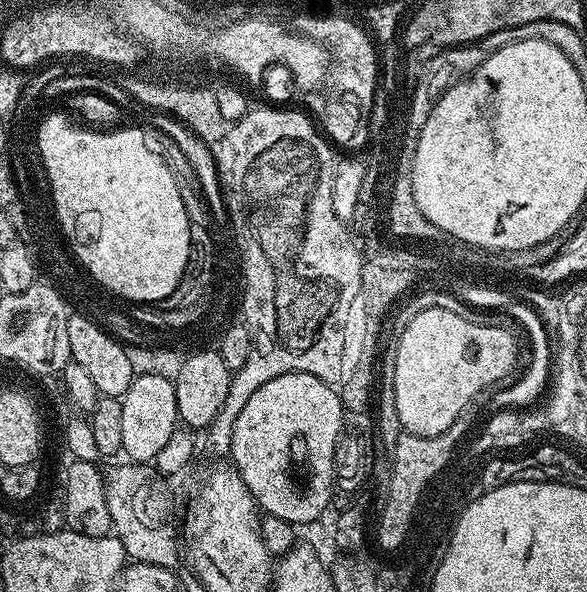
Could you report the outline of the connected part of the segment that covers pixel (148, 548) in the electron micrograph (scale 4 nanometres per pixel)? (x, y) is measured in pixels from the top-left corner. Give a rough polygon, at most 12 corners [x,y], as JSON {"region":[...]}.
{"region":[[150,464],[105,471],[113,533],[135,563],[176,566],[174,506]]}

